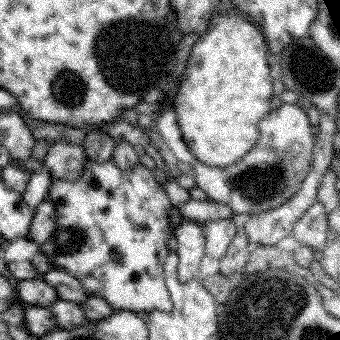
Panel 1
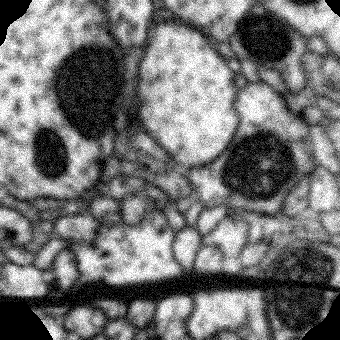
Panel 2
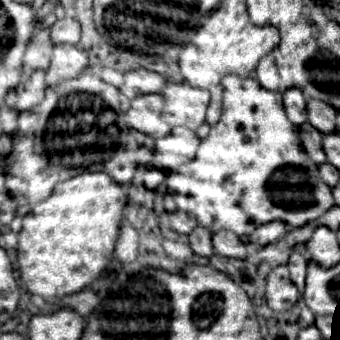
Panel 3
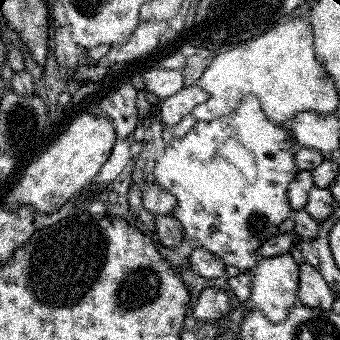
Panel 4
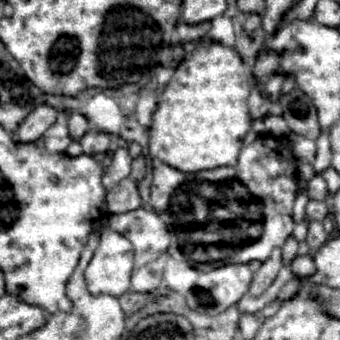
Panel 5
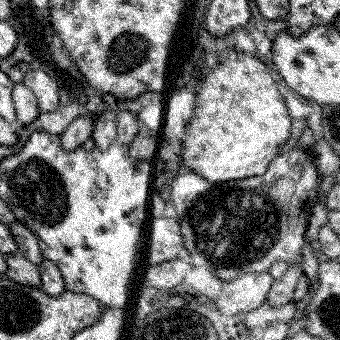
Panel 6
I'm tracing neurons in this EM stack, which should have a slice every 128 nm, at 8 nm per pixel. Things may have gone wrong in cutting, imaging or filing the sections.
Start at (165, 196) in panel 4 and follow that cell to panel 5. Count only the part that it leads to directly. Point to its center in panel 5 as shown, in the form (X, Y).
(93, 143)

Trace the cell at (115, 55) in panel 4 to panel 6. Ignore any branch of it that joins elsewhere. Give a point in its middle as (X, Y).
(239, 297)

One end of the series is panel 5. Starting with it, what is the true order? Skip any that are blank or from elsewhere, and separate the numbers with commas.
5, 6, 3, 2, 1, 4

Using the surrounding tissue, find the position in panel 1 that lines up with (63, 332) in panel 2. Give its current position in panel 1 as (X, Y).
(7, 294)

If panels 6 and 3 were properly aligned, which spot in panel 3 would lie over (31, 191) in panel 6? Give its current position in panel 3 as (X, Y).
(307, 191)

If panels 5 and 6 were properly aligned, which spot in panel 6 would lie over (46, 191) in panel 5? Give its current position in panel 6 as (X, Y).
(89, 193)

